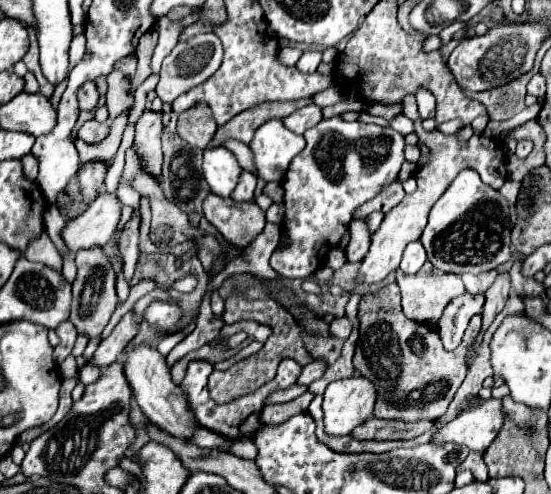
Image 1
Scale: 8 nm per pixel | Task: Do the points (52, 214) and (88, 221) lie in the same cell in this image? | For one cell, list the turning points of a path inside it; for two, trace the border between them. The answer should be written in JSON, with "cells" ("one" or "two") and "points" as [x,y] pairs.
{"cells":"two","points":[[63,257],[67,256],[70,252],[67,244],[65,243],[64,239],[62,239],[61,236],[62,231],[68,223],[68,219]]}

